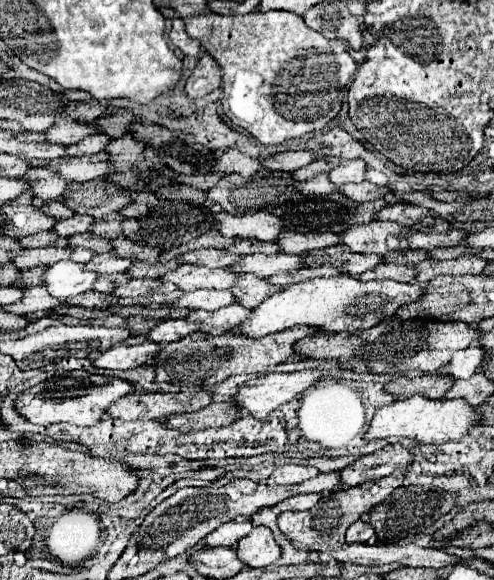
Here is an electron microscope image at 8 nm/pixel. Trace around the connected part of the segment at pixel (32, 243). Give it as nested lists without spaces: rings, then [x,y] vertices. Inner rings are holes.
[[[38,232],[38,234],[32,234],[32,236],[26,236],[26,238],[20,238],[20,244],[24,248],[40,248],[40,246],[64,246],[68,238],[64,236],[58,236],[56,232]]]

